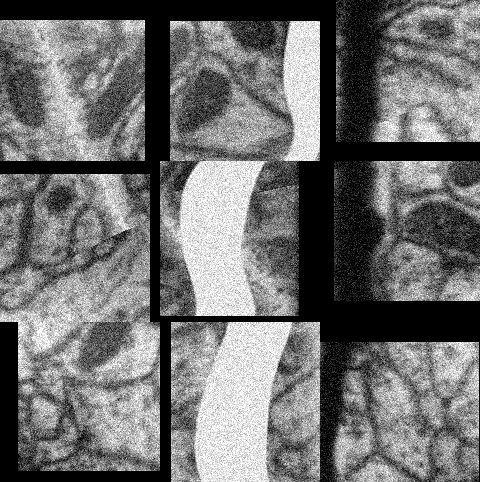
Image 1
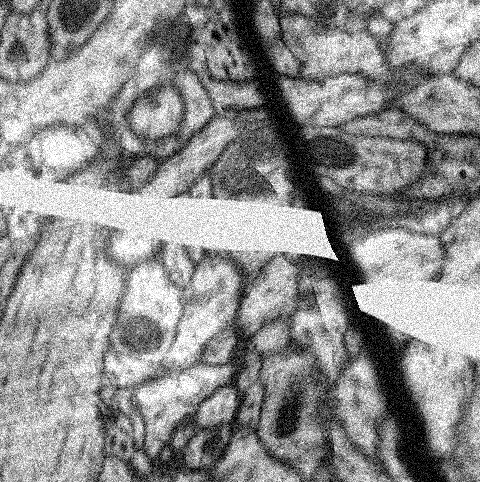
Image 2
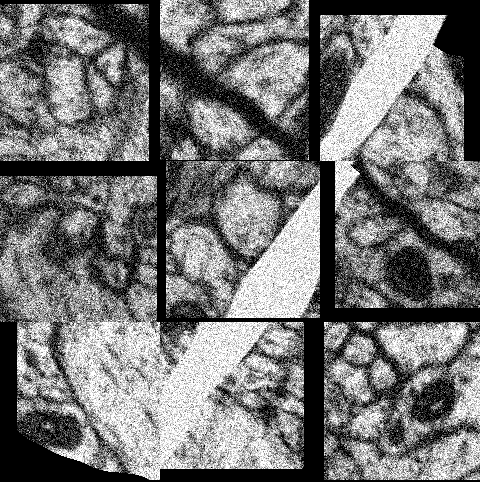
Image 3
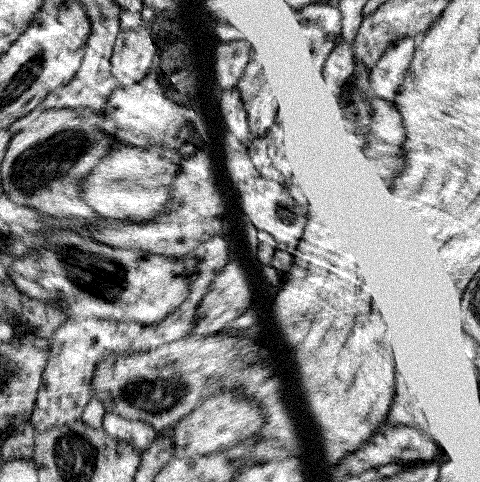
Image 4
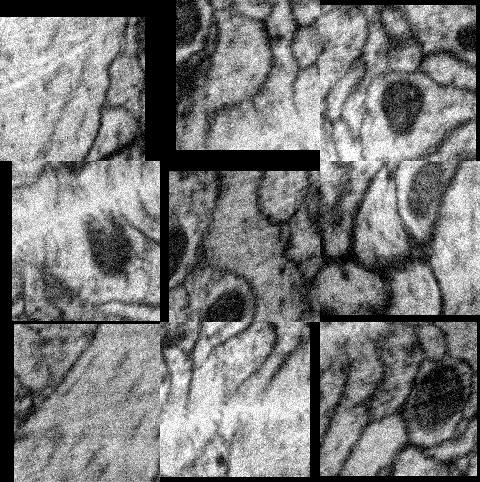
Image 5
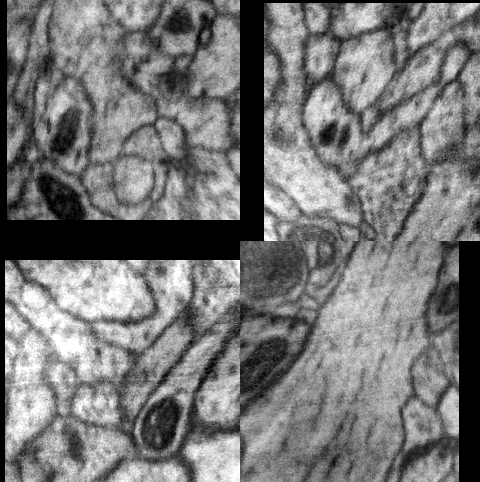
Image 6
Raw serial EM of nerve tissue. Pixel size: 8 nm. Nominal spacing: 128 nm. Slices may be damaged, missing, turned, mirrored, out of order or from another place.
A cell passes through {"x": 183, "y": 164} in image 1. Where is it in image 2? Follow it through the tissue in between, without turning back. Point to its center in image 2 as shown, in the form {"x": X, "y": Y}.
{"x": 259, "y": 141}

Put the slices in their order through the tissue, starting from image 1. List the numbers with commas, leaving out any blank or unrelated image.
1, 2, 3, 4, 5, 6

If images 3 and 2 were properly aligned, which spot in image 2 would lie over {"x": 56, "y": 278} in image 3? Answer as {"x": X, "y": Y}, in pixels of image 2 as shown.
{"x": 125, "y": 140}

